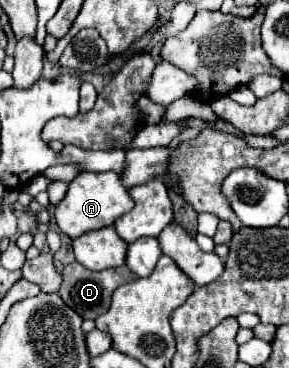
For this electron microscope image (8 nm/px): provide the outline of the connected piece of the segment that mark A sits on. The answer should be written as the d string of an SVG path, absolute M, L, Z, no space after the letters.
M83 171L69 183L67 195L55 209L55 219L59 229L71 239L75 239L75 237L81 237L83 233L113 225L121 215L129 213L131 209L133 209L133 199L129 197L127 187L121 183L121 177L117 173Z

